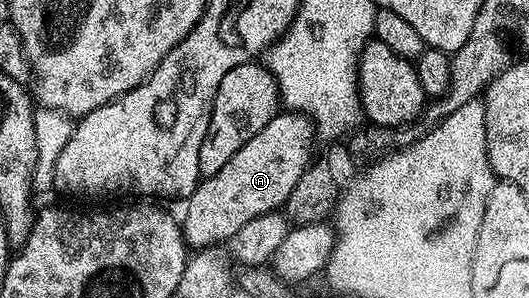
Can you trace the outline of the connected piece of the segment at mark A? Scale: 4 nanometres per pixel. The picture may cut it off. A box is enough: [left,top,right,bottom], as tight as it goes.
[181,113,317,249]

